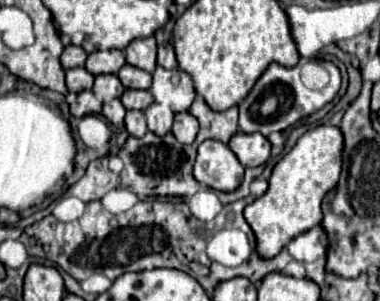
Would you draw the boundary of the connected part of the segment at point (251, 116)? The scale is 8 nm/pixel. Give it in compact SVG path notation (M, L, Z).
M299 61L299 65L295 65L295 67L283 67L283 65L271 63L265 69L265 73L257 79L255 87L251 89L251 93L239 103L239 129L243 133L261 133L261 135L269 137L271 133L291 127L299 119L309 117L311 113L319 111L323 105L333 101L333 97L339 91L339 85L341 85L339 69L327 61L327 71L331 75L331 81L321 91L313 91L313 89L307 89L299 77L301 63L303 61Z

